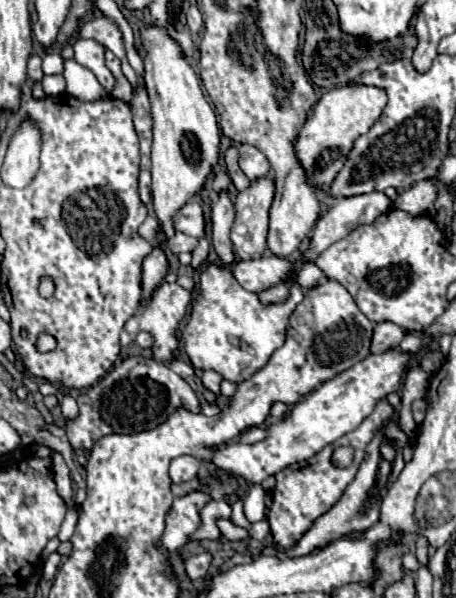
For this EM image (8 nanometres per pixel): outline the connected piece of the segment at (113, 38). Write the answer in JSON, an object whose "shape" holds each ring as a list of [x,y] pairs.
{"shape":[[[101,16],[101,18],[93,18],[93,20],[85,22],[85,24],[81,24],[77,38],[79,38],[79,40],[81,40],[81,38],[95,38],[95,40],[101,42],[105,48],[109,48],[109,50],[121,60],[123,74],[125,74],[125,78],[131,82],[131,88],[133,88],[133,90],[137,88],[135,70],[131,68],[131,64],[129,64],[129,60],[127,60],[127,54],[125,54],[123,34],[121,34],[121,30],[117,28],[117,24],[115,24],[113,18]]]}

